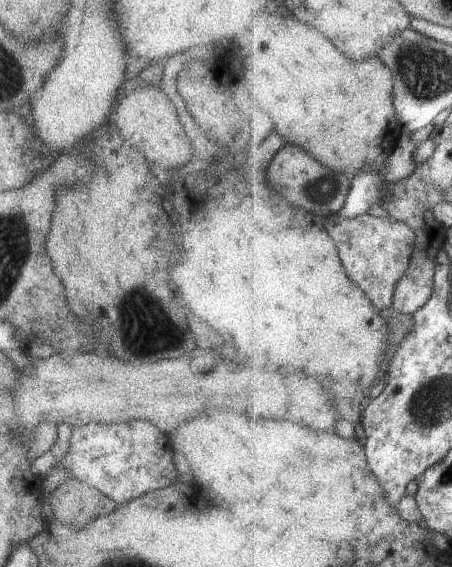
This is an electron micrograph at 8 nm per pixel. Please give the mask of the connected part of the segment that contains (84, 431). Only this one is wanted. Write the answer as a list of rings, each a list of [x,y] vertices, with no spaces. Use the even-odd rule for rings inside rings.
[[[131,421],[131,423],[121,423],[121,425],[87,422],[85,427],[73,426],[69,439],[69,449],[64,457],[58,461],[51,456],[49,451],[44,452],[31,461],[30,470],[33,475],[42,479],[53,466],[63,466],[72,473],[73,478],[77,478],[79,481],[99,490],[111,501],[114,501],[117,506],[148,491],[153,491],[157,487],[167,487],[175,483],[177,477],[169,439],[155,425],[151,425],[147,421]]]

